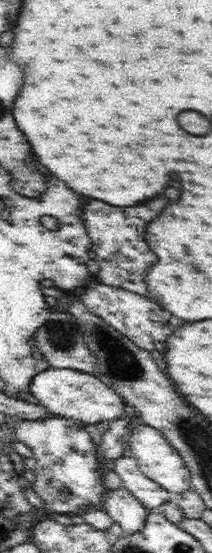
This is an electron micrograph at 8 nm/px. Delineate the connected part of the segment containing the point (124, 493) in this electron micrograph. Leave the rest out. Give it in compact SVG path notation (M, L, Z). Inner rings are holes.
M125 487L105 491L105 509L124 535L139 533L145 526L147 508Z

